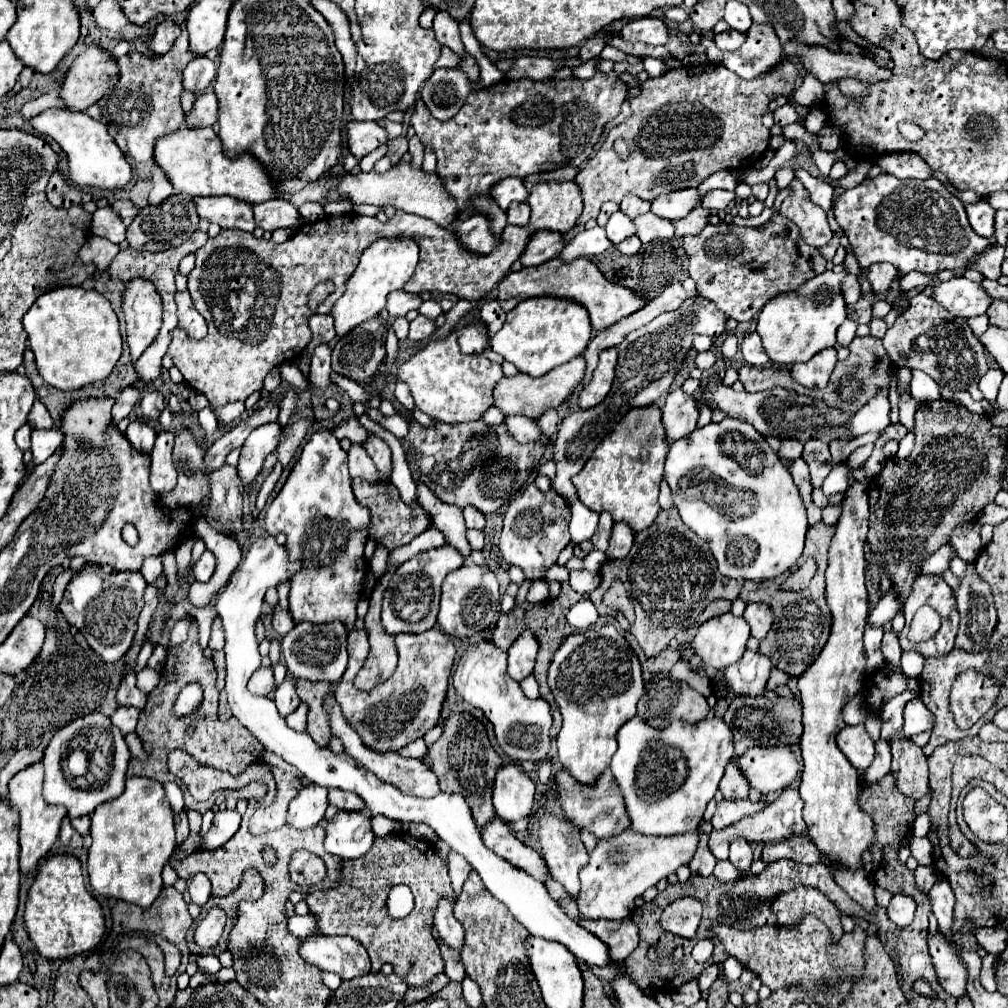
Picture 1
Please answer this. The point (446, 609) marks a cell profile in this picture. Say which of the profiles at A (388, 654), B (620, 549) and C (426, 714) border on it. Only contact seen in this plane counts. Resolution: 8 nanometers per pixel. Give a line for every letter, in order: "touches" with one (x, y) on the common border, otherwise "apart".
A: apart
B: apart
C: touches (442, 631)

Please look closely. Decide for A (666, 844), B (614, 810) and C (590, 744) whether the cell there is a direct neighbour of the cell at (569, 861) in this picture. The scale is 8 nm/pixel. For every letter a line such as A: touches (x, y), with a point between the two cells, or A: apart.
A: touches (578, 874)
B: touches (570, 821)
C: apart

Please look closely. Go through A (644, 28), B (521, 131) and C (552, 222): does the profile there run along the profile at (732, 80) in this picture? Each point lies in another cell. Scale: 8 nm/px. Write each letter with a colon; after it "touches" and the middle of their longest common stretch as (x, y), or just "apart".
A: apart
B: touches (594, 151)
C: touches (582, 198)

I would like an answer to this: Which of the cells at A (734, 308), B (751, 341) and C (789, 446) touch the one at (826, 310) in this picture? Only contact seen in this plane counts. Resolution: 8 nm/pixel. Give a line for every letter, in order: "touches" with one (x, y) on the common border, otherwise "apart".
A: touches (790, 291)
B: touches (762, 345)
C: apart

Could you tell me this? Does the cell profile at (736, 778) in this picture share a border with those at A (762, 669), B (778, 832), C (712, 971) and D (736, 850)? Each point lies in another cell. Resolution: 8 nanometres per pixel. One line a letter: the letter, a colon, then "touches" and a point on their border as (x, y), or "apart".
A: apart
B: apart
C: apart
D: apart

